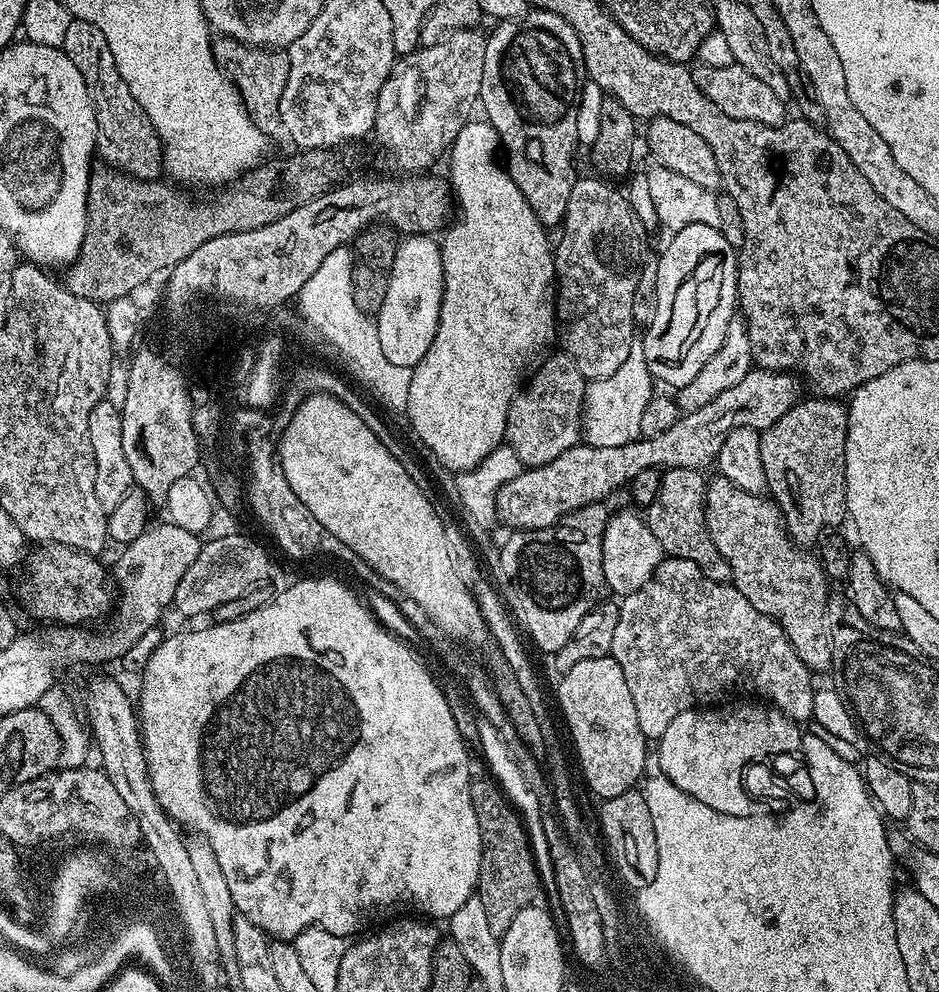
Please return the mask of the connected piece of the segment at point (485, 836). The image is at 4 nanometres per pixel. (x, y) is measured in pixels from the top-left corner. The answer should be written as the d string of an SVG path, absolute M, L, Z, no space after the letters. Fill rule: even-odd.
M473 779L470 786L470 802L474 802L474 814L478 814L478 826L482 834L482 866L478 895L482 906L486 906L486 919L490 930L497 938L510 930L510 922L533 903L535 896L541 895L540 879L536 873L536 863L532 848L528 845L528 831L515 807L510 805L495 779Z

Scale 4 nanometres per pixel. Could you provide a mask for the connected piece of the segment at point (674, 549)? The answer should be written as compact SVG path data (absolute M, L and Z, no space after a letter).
M699 468L667 469L654 502L647 505L646 519L657 545L668 556L686 558L694 562L694 566L698 566L698 570L702 570L706 578L719 584L726 584L732 579L730 562L726 562L726 558L718 554L718 546L710 542L710 534L706 530L706 518L704 517L705 487L706 476Z

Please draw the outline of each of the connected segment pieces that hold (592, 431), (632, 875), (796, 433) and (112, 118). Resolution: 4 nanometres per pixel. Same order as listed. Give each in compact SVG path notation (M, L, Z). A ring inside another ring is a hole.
M634 342L626 362L610 374L610 378L591 381L584 390L582 436L593 448L598 446L626 446L626 442L641 439L642 414L654 395L654 381L646 366L644 345Z
M633 790L626 794L618 794L618 798L610 798L599 806L601 808L598 832L606 845L611 863L612 860L616 863L621 878L633 890L644 888L654 878L654 874L658 874L658 842L654 834L654 821L650 818L650 806L646 806L643 791Z
M832 398L811 399L801 399L793 408L786 410L774 426L760 432L760 461L765 470L767 495L779 508L792 543L801 546L815 545L823 532L839 529L840 523L843 520L845 523L848 516L844 469L848 409ZM820 452L832 452L832 492L828 492L828 508L824 508L824 480L820 480L820 464L804 460L804 456L816 456L816 460L820 460Z
M73 19L66 30L64 53L78 66L82 82L90 94L90 102L96 115L96 150L95 155L110 168L117 168L139 180L159 180L164 172L164 147L160 145L160 135L154 130L146 110L134 102L130 86L122 82L118 66L114 66L114 54L106 46L106 38L98 26L85 20Z

